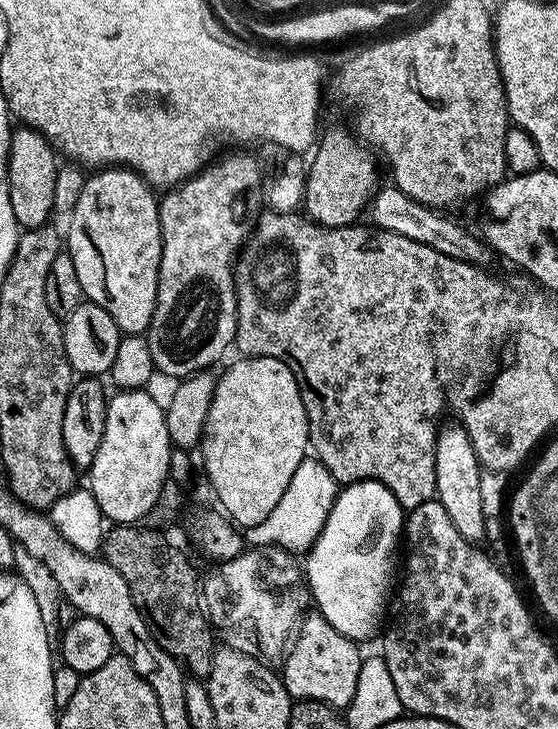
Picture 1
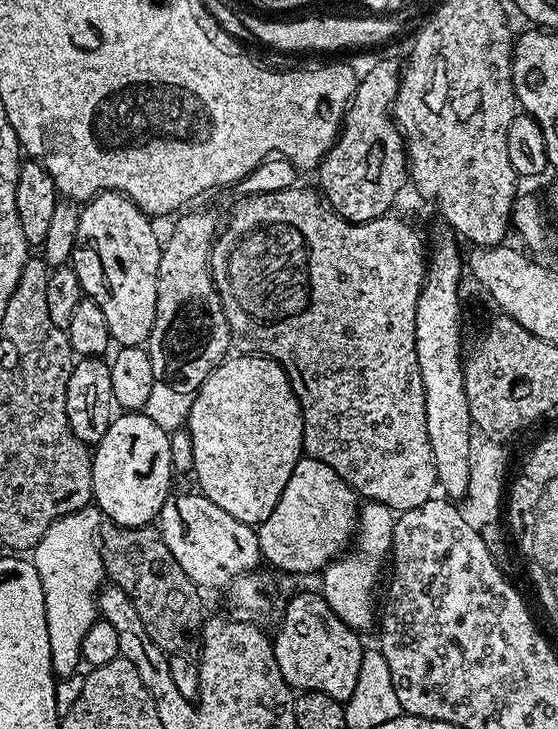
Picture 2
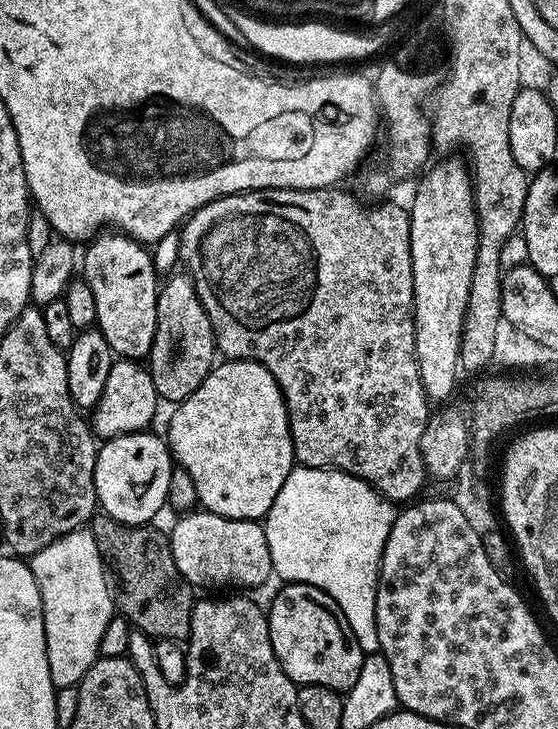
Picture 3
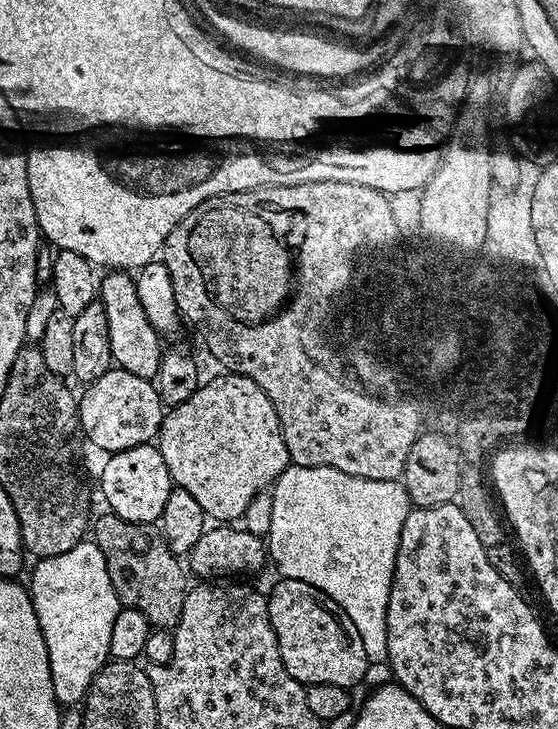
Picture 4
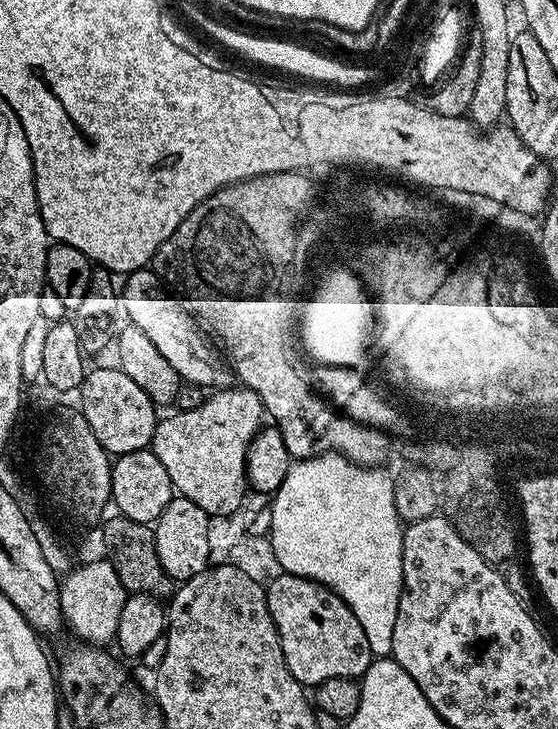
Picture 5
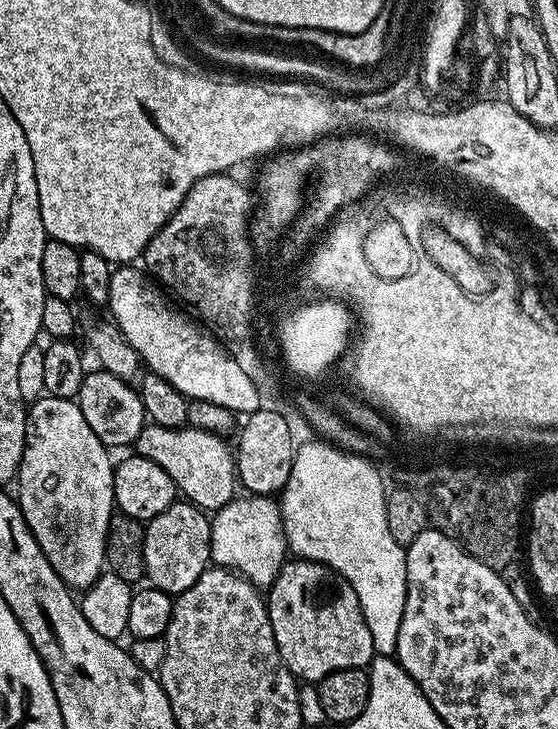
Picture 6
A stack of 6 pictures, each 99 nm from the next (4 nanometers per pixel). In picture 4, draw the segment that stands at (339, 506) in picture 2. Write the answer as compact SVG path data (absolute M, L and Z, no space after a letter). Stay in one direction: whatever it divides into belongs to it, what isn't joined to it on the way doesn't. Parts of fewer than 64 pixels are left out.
M289 466L276 479L270 501L273 514L266 527L266 549L281 577L301 580L334 598L358 626L369 662L387 661L386 610L394 562L402 522L413 509L404 483L358 478L333 468Z

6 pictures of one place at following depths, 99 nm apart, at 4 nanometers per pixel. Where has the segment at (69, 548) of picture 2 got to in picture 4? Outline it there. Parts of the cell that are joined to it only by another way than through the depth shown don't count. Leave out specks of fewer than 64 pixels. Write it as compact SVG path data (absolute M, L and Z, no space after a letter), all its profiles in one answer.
M83 540L73 549L35 564L28 589L47 646L55 698L64 708L79 705L94 676L111 657L111 631L122 605L95 541Z

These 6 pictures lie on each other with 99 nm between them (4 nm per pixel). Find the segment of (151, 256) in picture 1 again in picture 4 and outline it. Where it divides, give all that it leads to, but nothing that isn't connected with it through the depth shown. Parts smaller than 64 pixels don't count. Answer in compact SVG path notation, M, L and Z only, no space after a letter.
M112 270L105 276L108 277L98 284L98 300L106 310L106 322L110 322L112 363L130 374L138 374L138 378L155 381L162 355L161 333L154 330L150 318L146 318L146 310L142 310L135 279L124 270Z

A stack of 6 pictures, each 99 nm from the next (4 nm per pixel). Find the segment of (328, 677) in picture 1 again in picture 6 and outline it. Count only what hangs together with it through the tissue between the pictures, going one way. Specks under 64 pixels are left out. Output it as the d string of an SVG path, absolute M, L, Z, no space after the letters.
M289 559L280 567L280 573L277 574L272 587L267 589L266 603L270 626L274 626L274 642L278 642L282 662L297 681L318 682L334 670L367 669L371 665L374 653L370 626L366 626L366 618L362 614L358 594L354 594L350 582L343 580L328 565L319 564L313 560Z

